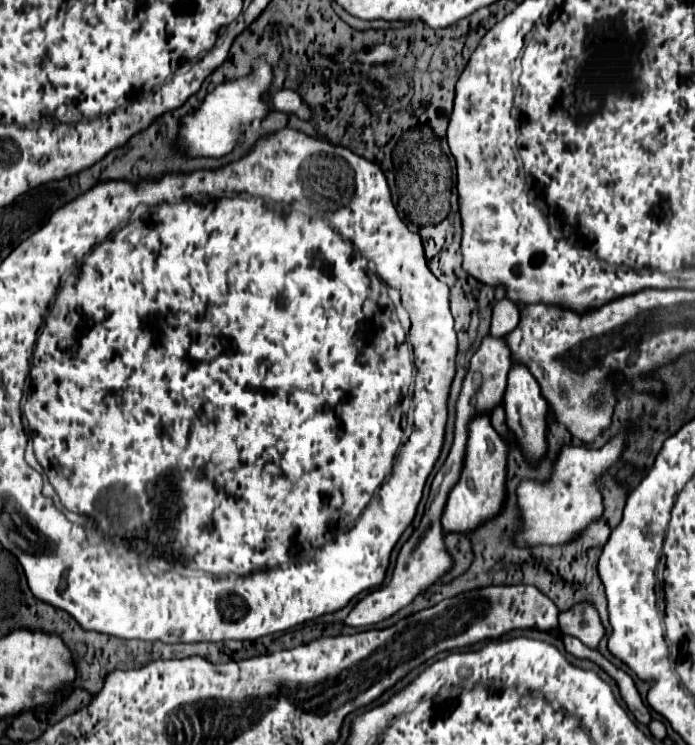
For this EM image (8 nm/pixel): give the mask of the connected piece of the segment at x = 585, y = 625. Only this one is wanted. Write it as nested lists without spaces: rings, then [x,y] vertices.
[[[588,602],[562,612],[558,620],[562,624],[562,630],[566,630],[566,634],[574,634],[590,648],[596,648],[600,638],[604,636],[604,626],[598,618],[598,612]]]

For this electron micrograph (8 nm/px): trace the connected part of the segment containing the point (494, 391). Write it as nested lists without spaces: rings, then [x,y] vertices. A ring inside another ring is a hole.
[[[486,334],[478,346],[478,350],[474,352],[470,366],[466,370],[466,376],[462,380],[462,390],[458,394],[456,400],[456,422],[454,422],[454,430],[458,430],[458,426],[462,426],[462,422],[470,422],[470,418],[478,412],[490,412],[496,404],[502,402],[504,396],[504,388],[506,388],[506,376],[510,370],[510,348],[506,344],[504,338],[494,338],[490,334]]]

